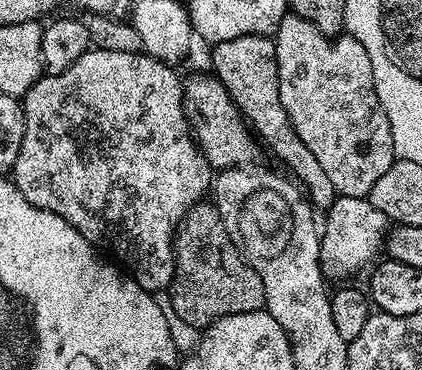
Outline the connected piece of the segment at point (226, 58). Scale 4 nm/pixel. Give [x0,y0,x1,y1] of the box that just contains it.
[210,35,337,208]

